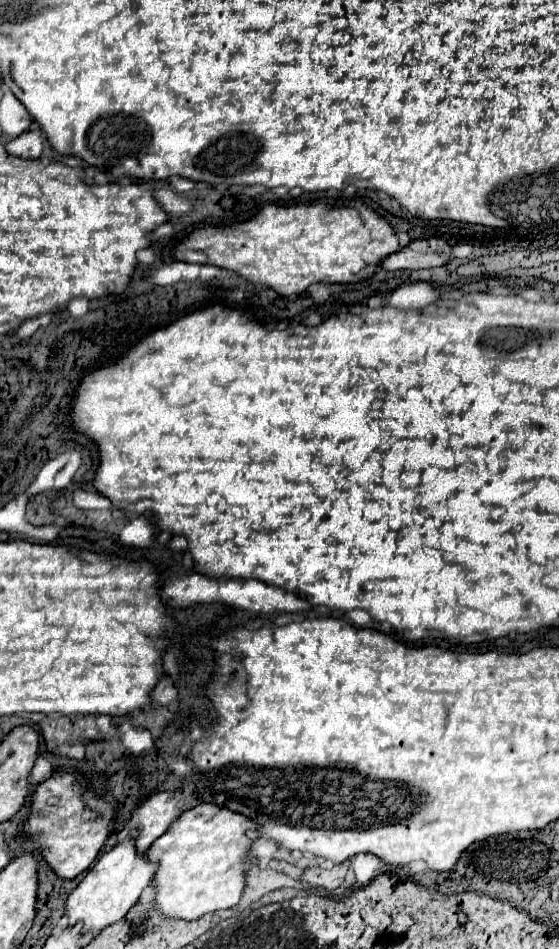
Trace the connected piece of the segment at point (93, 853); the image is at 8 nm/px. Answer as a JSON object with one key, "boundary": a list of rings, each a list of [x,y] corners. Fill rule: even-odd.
{"boundary":[[[59,772],[31,792],[31,808],[21,834],[35,842],[35,850],[59,878],[75,878],[97,858],[101,846],[111,834],[115,804],[105,804],[99,796],[85,796],[71,772]]]}

